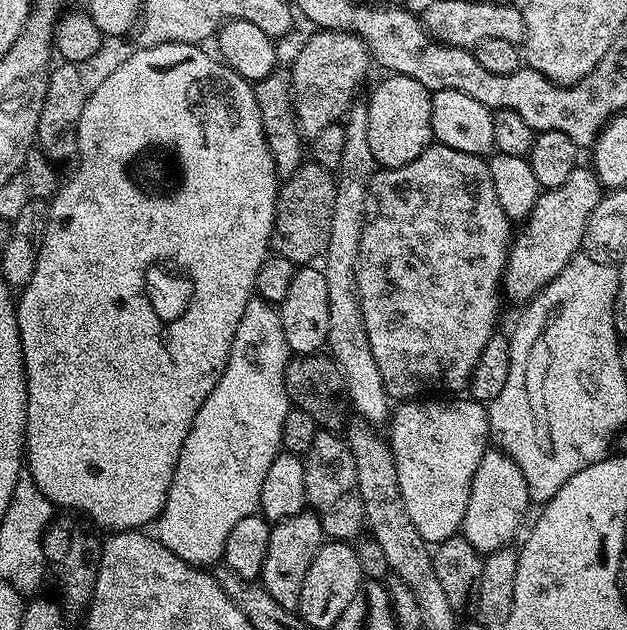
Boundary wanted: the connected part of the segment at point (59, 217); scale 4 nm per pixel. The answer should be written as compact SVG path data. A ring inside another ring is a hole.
M165 44L164 46L152 46L151 48L138 48L123 64L116 65L95 88L93 85L92 91L86 98L84 114L80 114L80 122L78 123L78 154L76 157L78 173L67 184L65 181L59 187L53 199L49 201L50 217L40 246L40 254L36 258L36 270L32 270L32 278L26 283L26 287L21 289L16 300L18 329L22 339L22 357L26 367L25 467L28 469L30 477L36 482L36 486L40 486L40 494L44 494L44 498L48 498L51 504L59 509L69 510L71 513L81 514L83 517L89 518L99 529L107 528L105 531L110 534L145 529L147 527L145 524L153 525L157 521L159 514L164 510L166 495L172 486L176 462L180 458L180 450L184 446L184 438L188 438L190 427L200 410L200 406L204 406L208 394L212 394L212 390L216 390L216 382L220 382L220 378L224 374L228 354L232 346L232 338L236 338L236 326L240 326L240 318L244 315L248 302L255 295L256 274L271 251L270 239L274 229L274 215L276 214L280 177L274 171L274 159L264 134L264 126L262 125L260 110L254 93L254 84L249 80L245 80L240 74L236 74L236 70L232 70L228 65L223 64L217 55L211 54L209 56L205 52L206 50L205 47L196 44ZM134 184L174 185L167 192L149 192L148 189L137 188Z

